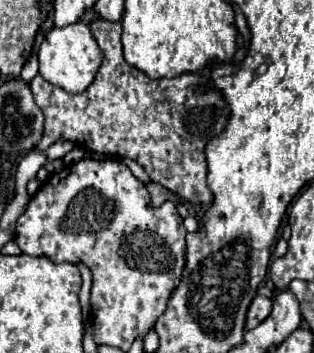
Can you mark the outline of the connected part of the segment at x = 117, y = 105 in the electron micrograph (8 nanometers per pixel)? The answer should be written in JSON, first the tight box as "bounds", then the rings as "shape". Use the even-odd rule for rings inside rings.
{"bounds":[30,19,230,205],"shape":[[[94,19],[90,23],[104,61],[96,79],[82,93],[68,93],[62,87],[48,83],[42,75],[30,81],[36,105],[46,115],[44,137],[38,151],[46,151],[56,141],[72,141],[82,149],[120,155],[144,167],[152,181],[162,183],[188,203],[210,205],[212,191],[206,185],[204,147],[208,139],[218,137],[228,125],[230,107],[216,87],[210,87],[210,77],[186,73],[174,79],[150,79],[136,67],[128,65],[122,55],[122,23]]]}

